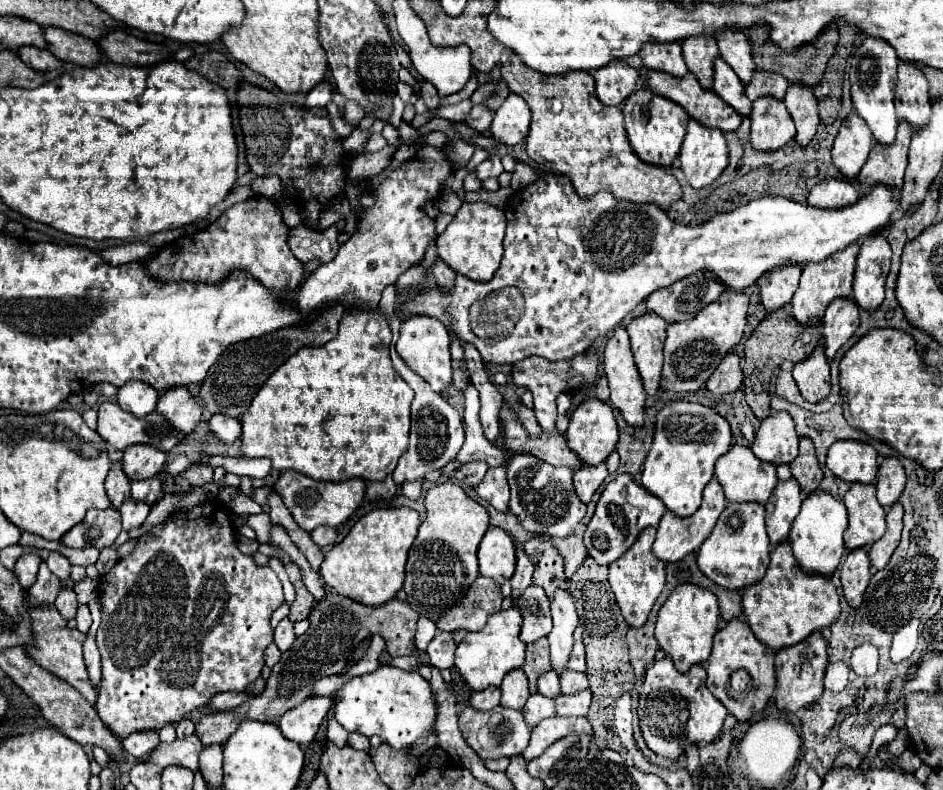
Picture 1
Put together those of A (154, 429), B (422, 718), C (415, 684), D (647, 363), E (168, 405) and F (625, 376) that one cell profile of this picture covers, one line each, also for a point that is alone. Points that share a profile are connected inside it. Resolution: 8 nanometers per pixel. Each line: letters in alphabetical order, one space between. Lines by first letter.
A
B C
D
E
F

